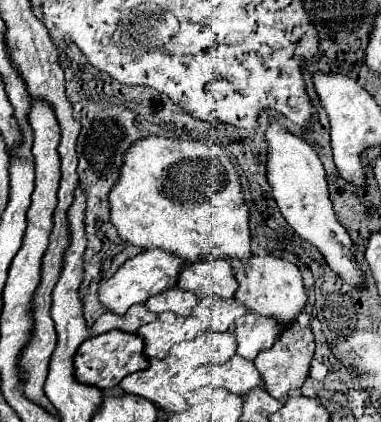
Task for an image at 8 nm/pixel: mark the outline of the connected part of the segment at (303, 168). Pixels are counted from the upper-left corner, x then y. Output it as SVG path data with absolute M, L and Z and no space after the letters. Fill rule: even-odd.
M269 120L267 128L267 148L269 148L269 160L267 160L267 180L273 190L273 196L279 204L281 214L289 222L289 226L309 244L313 244L329 264L333 272L337 272L339 278L343 278L347 284L355 288L363 288L365 278L361 276L361 270L355 262L355 248L353 242L345 230L345 226L337 220L333 204L329 200L327 180L323 164L317 156L317 152L301 138L289 134L277 120Z

